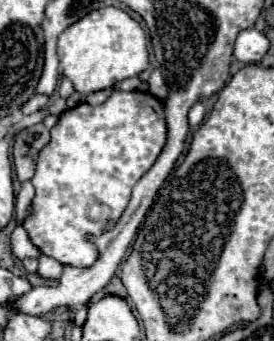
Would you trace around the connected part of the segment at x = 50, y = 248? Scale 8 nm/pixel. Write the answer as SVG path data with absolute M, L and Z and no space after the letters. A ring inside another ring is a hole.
M114 91L106 103L100 107L92 107L88 103L80 103L68 111L64 111L58 123L52 127L50 143L40 151L36 161L36 171L32 177L32 185L36 195L32 199L32 211L24 219L24 229L28 231L30 241L48 257L60 261L62 265L72 267L90 267L96 261L96 245L88 239L88 235L102 235L112 229L120 215L124 213L130 191L136 181L154 165L166 143L166 121L164 121L164 105L150 93L142 91ZM98 203L98 219L90 215L94 205Z

